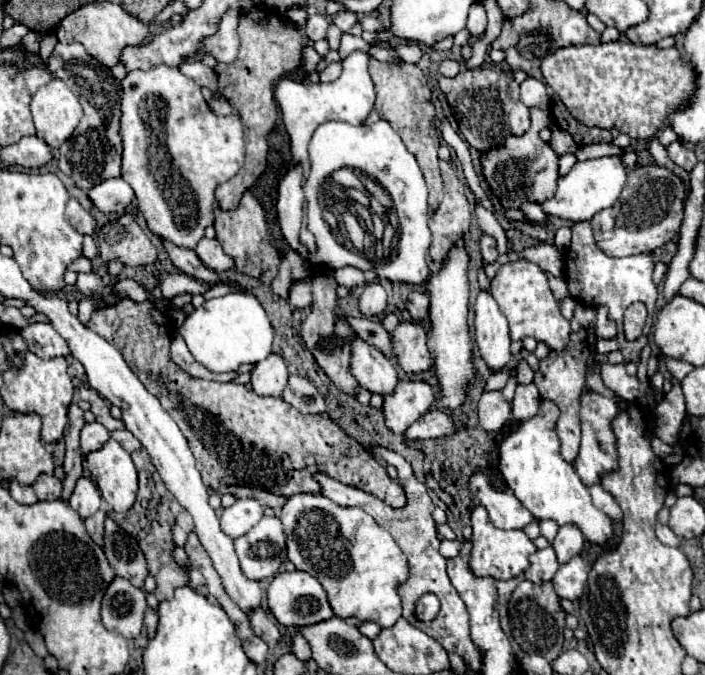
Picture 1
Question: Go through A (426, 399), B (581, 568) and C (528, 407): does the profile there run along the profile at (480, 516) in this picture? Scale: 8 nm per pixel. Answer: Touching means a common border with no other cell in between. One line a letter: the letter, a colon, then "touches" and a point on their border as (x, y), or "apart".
A: apart
B: apart
C: apart

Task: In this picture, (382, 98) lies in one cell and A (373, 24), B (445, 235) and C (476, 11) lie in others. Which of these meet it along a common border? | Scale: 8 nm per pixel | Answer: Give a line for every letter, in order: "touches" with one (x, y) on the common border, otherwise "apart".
A: apart
B: touches (442, 191)
C: apart

